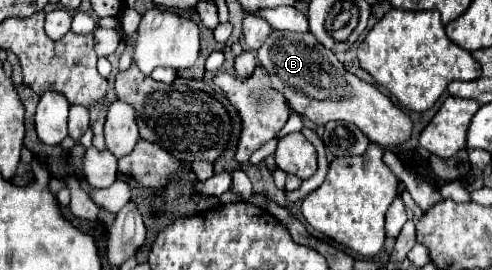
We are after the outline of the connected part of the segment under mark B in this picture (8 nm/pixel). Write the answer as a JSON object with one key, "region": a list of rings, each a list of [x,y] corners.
{"region":[[[274,31],[264,45],[256,51],[262,67],[270,71],[272,87],[282,91],[294,113],[304,115],[316,125],[326,125],[328,121],[348,121],[362,129],[362,133],[378,145],[396,147],[410,139],[414,123],[412,119],[380,93],[370,83],[348,73],[338,57],[326,49],[312,33],[290,33]]]}

